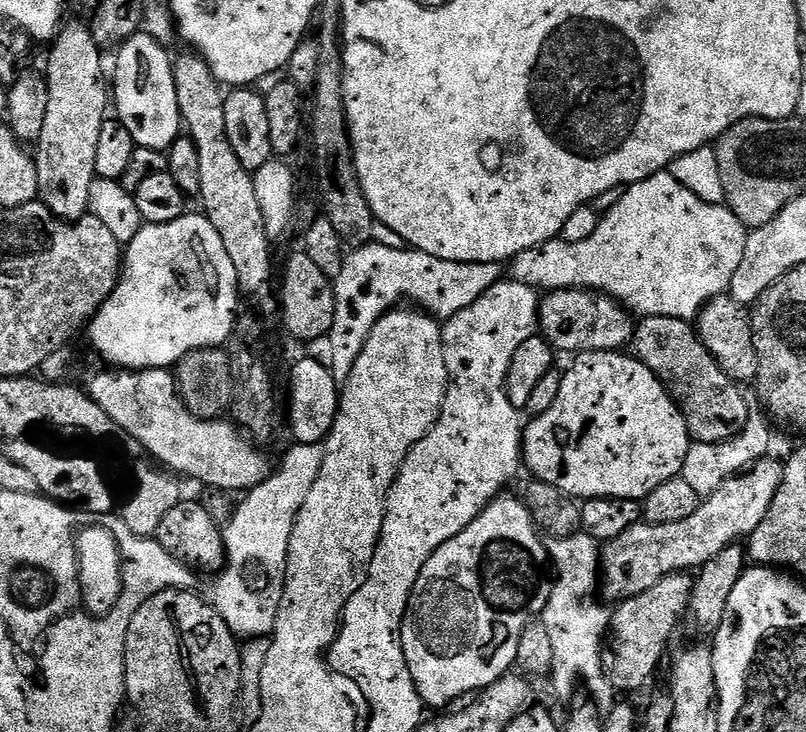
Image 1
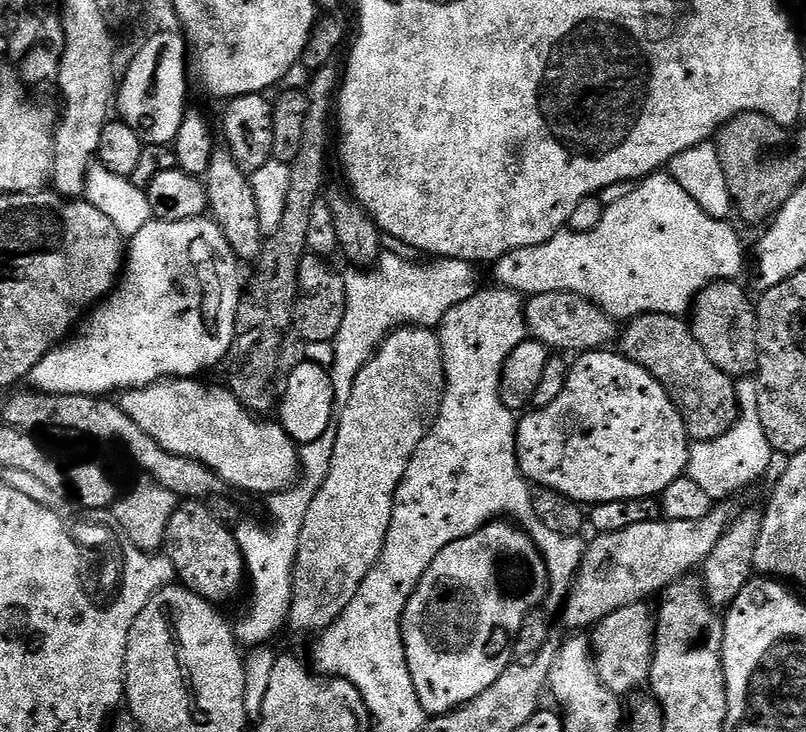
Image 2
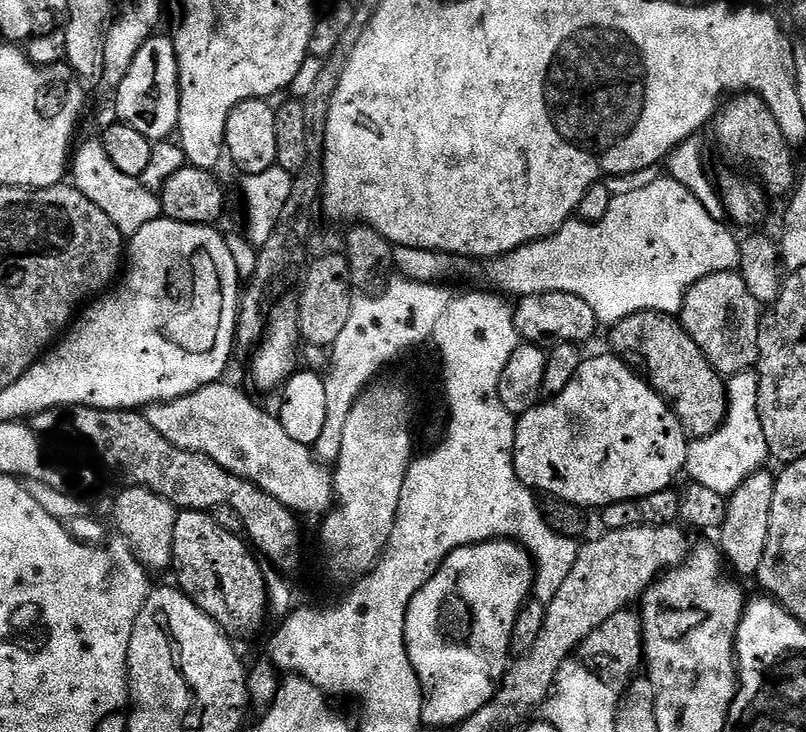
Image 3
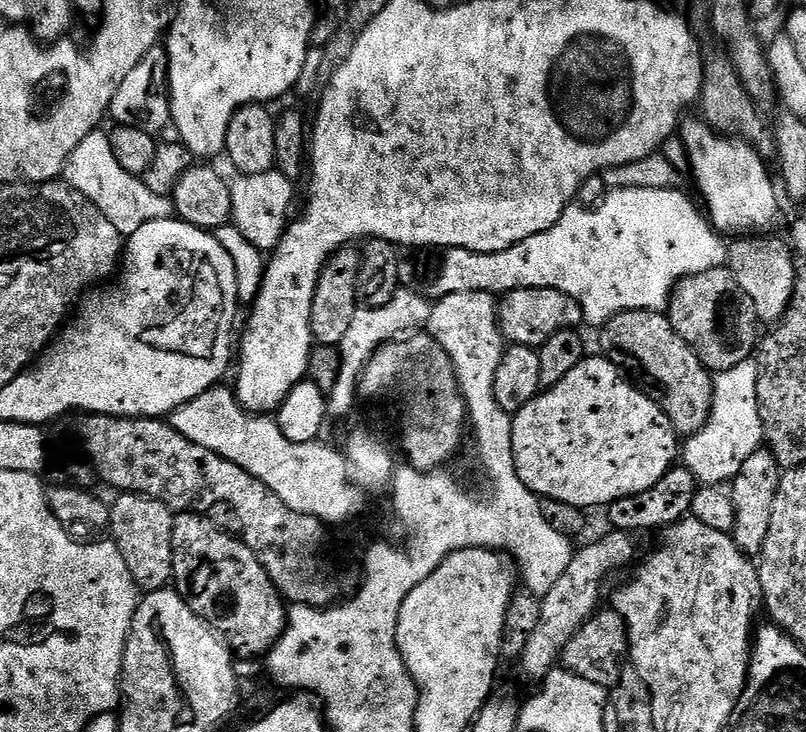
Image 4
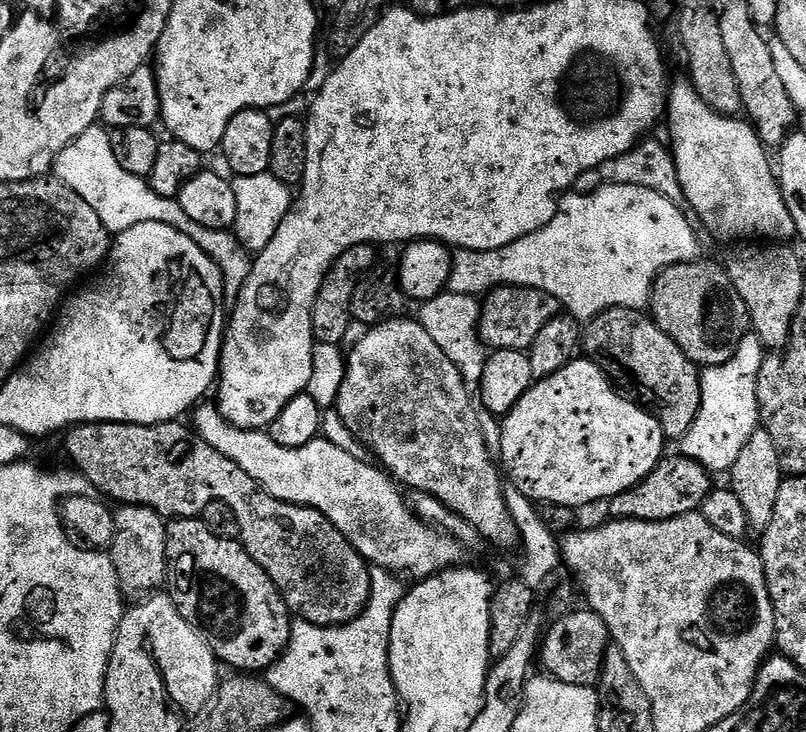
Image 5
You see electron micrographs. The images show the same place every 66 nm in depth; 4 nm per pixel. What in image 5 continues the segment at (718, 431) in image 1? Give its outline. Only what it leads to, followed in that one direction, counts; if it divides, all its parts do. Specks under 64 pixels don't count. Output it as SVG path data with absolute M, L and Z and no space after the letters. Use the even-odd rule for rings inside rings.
M608 308L587 321L582 332L582 352L608 379L627 390L660 420L665 437L678 442L694 426L702 402L701 369L666 334L647 311L639 308Z

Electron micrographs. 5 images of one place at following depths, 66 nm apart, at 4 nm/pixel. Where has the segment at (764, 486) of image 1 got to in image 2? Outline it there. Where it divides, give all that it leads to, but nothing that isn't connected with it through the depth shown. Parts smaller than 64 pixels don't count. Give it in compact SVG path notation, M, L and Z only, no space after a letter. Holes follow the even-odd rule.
M716 506L706 518L694 518L694 522L661 518L626 526L626 530L593 535L593 540L587 541L572 591L562 605L565 622L576 628L572 630L591 630L602 618L614 614L614 610L622 610L622 606L651 601L651 596L659 597L675 580L685 579L703 565L729 523L727 510Z

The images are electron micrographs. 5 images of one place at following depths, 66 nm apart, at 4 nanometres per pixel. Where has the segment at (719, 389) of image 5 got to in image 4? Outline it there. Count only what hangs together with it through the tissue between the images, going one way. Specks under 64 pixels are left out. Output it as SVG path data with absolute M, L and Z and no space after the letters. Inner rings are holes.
M751 359L743 360L738 366L719 373L712 382L712 409L706 426L698 434L687 437L682 444L682 464L696 475L704 486L724 486L742 470L742 462L750 454L761 451L764 444L764 427L758 406L758 370Z

